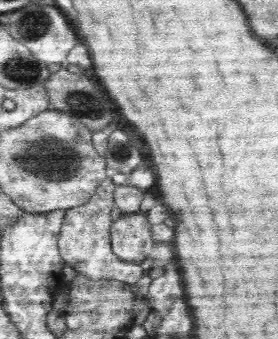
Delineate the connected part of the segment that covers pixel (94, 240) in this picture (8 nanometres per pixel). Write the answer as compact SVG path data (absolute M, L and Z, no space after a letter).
M107 177L84 205L65 210L62 227L58 233L58 250L63 262L66 261L70 267L94 280L107 279L136 283L144 275L140 264L122 261L112 251L110 232L113 221L110 211L115 207L113 198L115 186L111 178Z

